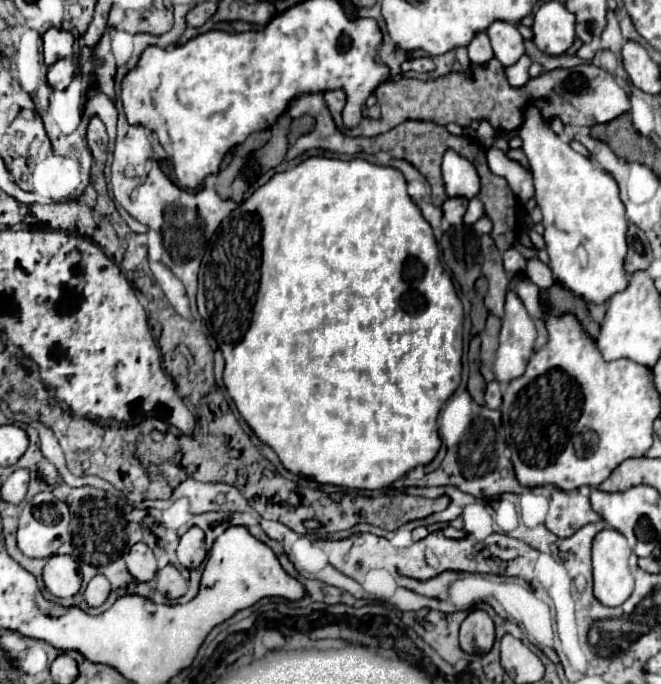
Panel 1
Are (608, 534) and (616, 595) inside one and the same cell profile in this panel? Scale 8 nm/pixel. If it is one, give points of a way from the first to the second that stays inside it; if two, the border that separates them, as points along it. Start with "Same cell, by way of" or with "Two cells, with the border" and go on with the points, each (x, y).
Same cell, by way of (605, 568)

